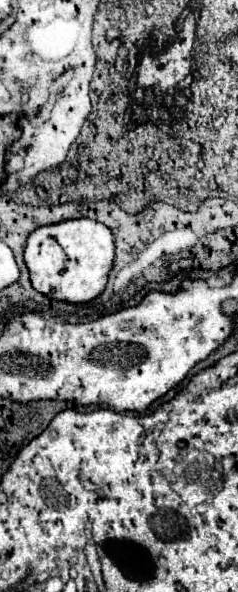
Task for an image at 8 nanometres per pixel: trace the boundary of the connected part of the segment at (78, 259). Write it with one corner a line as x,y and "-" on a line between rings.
90,218
40,226
40,230
28,236
24,262
30,272
30,282
40,294
62,302
90,302
106,286
114,262
114,238
108,226

